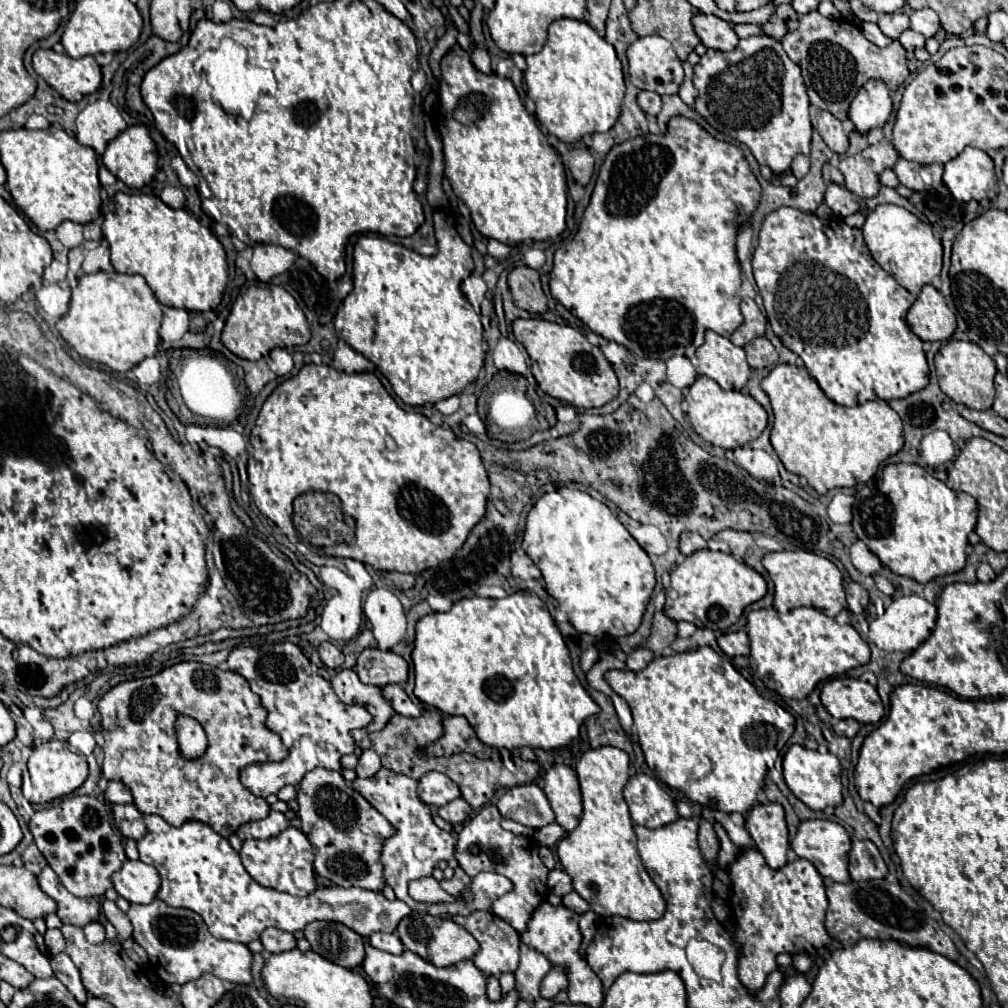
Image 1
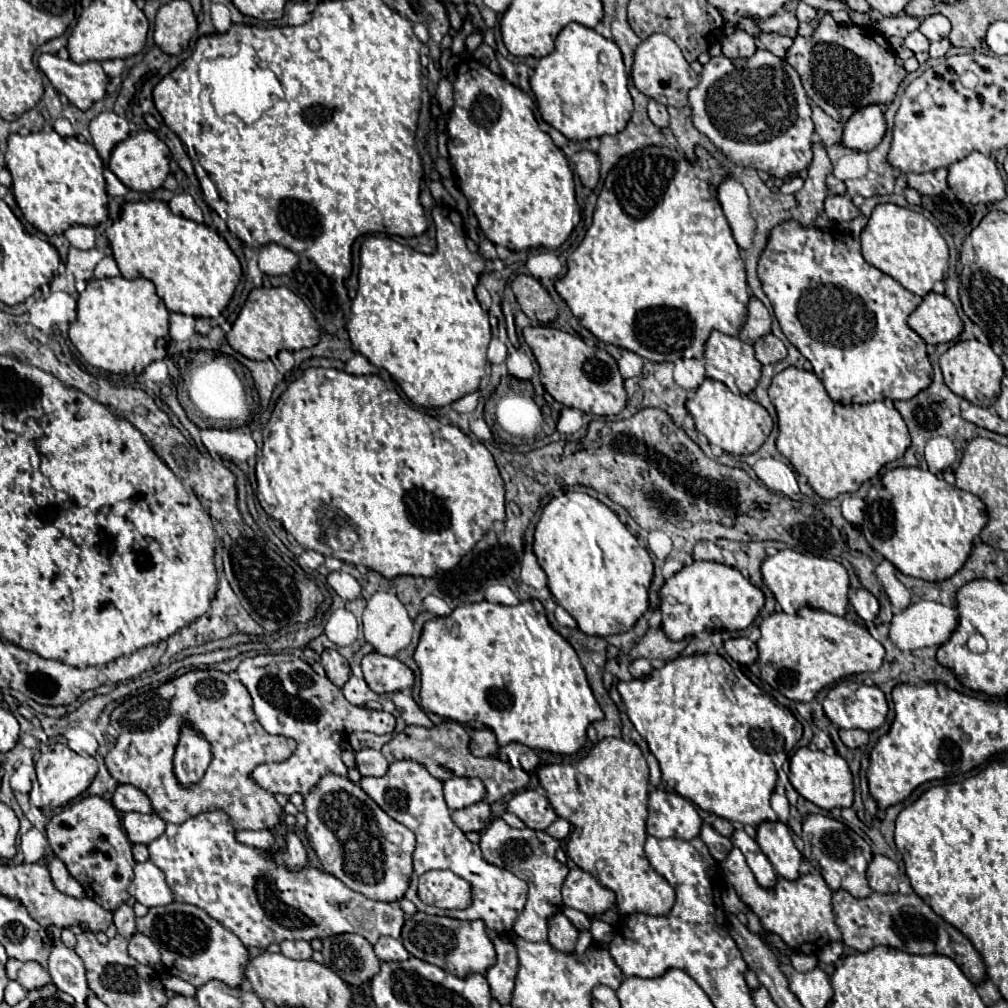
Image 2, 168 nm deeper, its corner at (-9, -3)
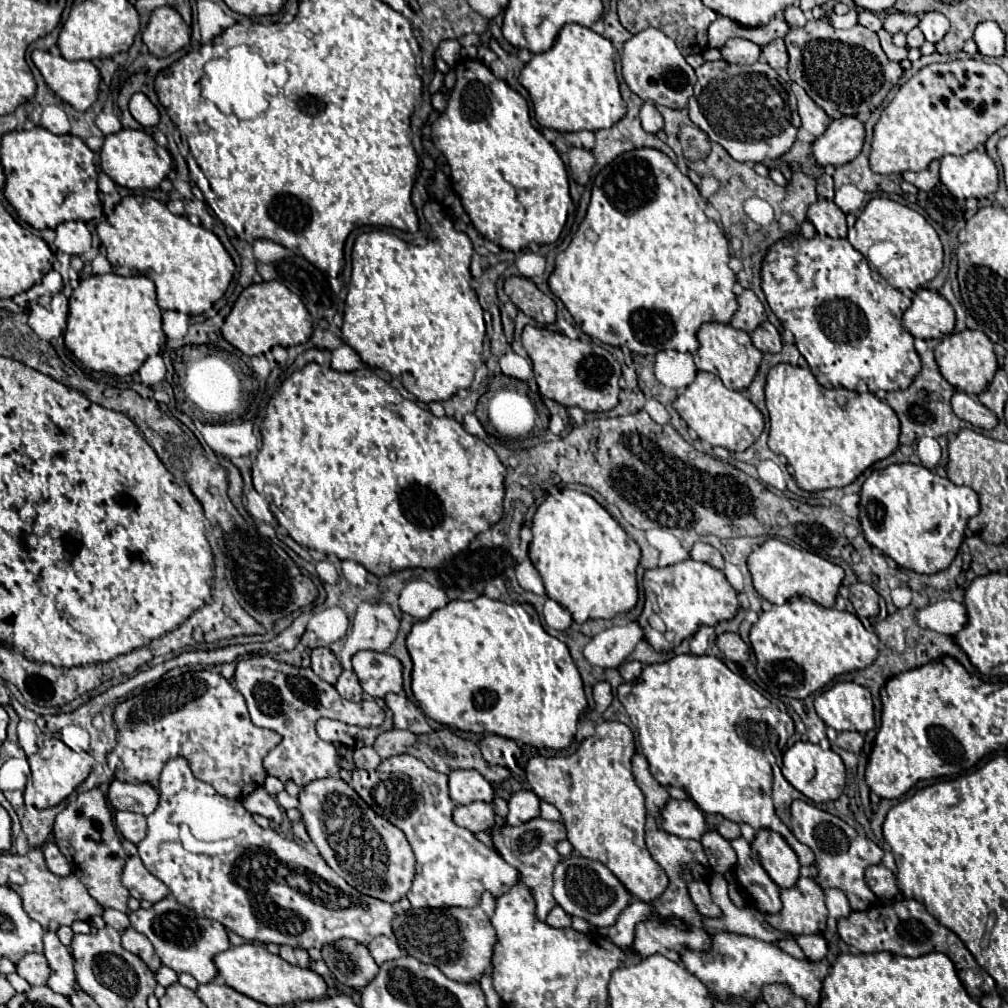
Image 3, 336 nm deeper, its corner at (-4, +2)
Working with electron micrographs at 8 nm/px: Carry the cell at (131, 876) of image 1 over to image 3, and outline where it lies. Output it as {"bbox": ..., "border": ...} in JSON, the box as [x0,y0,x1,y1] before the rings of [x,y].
{"bbox":[121,856,169,902],"border":[[[129,856],[127,858],[127,864],[125,864],[125,870],[123,870],[123,876],[121,876],[121,882],[123,886],[129,890],[129,894],[137,900],[147,900],[147,902],[159,902],[163,900],[169,890],[167,886],[155,878],[141,862],[139,856]]]}

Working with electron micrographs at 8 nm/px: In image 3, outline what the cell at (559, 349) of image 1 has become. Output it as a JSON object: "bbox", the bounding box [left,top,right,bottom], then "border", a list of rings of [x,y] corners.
{"bbox":[521,326,621,412],"border":[[[525,326],[521,340],[533,362],[539,392],[545,398],[551,398],[563,406],[579,406],[583,412],[605,412],[619,404],[621,366],[599,344],[571,340],[561,332],[535,326]]]}

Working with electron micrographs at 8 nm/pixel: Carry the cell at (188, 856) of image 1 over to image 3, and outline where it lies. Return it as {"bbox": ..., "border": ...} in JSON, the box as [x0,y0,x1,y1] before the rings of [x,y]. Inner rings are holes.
{"bbox":[137,756,395,950],"border":[[[175,756],[165,764],[161,772],[159,796],[161,800],[157,810],[147,816],[147,836],[137,844],[137,848],[145,868],[169,888],[169,894],[179,904],[221,922],[227,930],[233,930],[245,940],[259,940],[263,944],[273,942],[307,950],[311,946],[321,948],[339,938],[353,938],[365,946],[381,934],[393,938],[391,922],[395,912],[389,902],[363,896],[339,874],[335,874],[319,854],[311,854],[303,846],[295,844],[295,840],[283,838],[271,828],[263,830],[257,826],[239,800],[229,800],[217,794],[213,786],[197,780],[189,768],[187,758]],[[181,824],[189,826],[191,846],[183,844]]]}

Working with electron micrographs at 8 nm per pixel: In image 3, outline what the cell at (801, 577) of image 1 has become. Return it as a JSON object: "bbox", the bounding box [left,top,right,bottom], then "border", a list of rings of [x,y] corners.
{"bbox":[747,538,845,608],"border":[[[769,538],[765,544],[753,550],[747,560],[747,566],[753,576],[755,590],[771,604],[785,604],[793,596],[805,596],[825,608],[833,608],[839,586],[845,576],[841,566],[807,550],[797,550],[777,538]]]}

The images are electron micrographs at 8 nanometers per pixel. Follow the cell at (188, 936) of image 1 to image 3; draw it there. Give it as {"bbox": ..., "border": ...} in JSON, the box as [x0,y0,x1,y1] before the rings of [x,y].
{"bbox":[129,896,231,984],"border":[[[173,896],[155,902],[149,910],[139,908],[137,912],[131,912],[129,918],[131,926],[151,940],[157,956],[165,966],[173,968],[177,974],[191,974],[199,984],[211,982],[217,976],[215,956],[231,946],[225,926],[221,922],[195,914],[191,908],[179,904]]]}

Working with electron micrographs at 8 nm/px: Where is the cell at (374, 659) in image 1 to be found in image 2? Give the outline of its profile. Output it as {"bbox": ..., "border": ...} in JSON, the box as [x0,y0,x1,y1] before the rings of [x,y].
{"bbox":[362,653,414,693],"border":[[[368,653],[362,659],[364,681],[374,693],[394,693],[410,689],[414,683],[414,673],[408,665],[396,657],[386,657],[380,653]]]}

